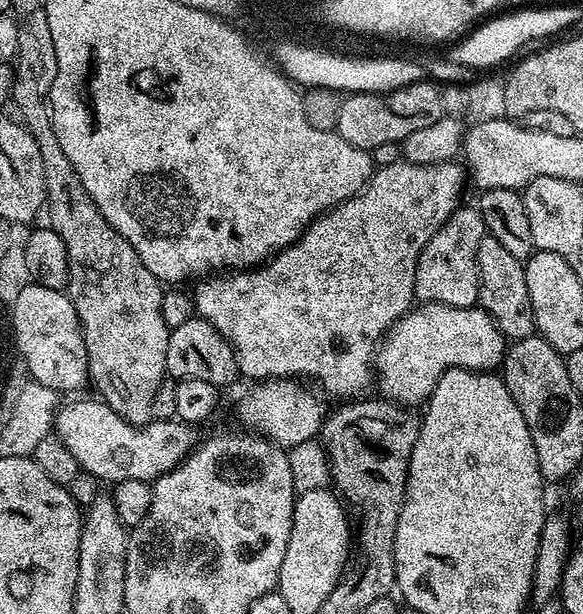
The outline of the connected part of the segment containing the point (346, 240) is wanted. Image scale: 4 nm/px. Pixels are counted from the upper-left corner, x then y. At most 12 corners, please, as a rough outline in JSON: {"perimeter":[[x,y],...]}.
{"perimeter":[[397,160],[247,270],[195,283],[243,377],[374,382],[455,161]]}

